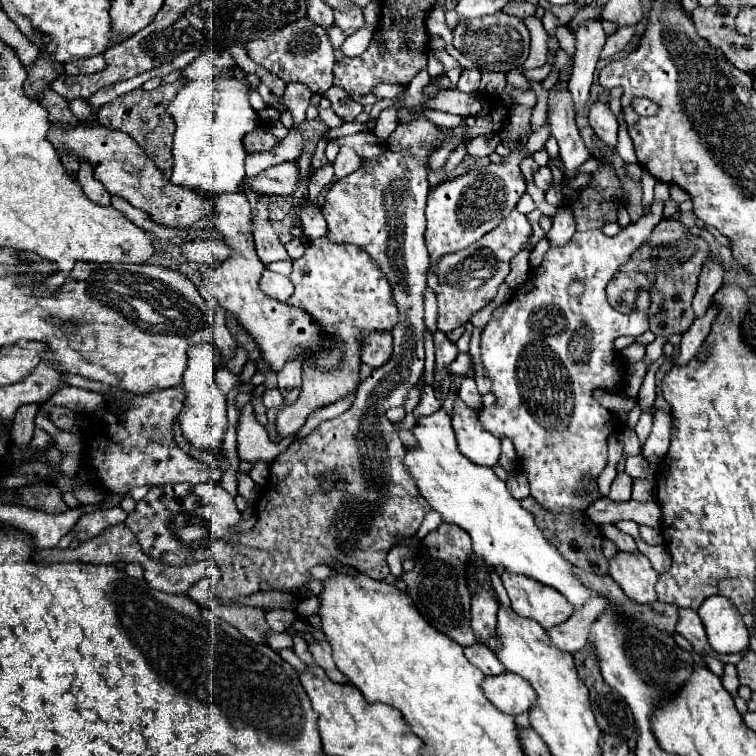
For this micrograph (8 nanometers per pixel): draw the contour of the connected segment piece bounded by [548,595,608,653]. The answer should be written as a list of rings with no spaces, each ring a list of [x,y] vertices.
[[[604,595],[588,599],[578,611],[572,613],[572,617],[568,621],[564,621],[562,625],[556,625],[548,631],[552,643],[560,651],[570,651],[570,653],[580,651],[588,643],[588,633],[590,633],[592,623],[604,613],[606,605],[608,603],[604,601]]]

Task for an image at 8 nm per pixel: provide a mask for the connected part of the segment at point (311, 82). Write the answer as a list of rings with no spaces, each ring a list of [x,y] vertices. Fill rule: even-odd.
[[[308,17],[292,21],[264,39],[246,43],[246,51],[254,63],[262,65],[284,83],[302,83],[316,95],[322,95],[332,87],[332,67],[336,61],[332,43],[326,31],[320,25],[314,25]]]

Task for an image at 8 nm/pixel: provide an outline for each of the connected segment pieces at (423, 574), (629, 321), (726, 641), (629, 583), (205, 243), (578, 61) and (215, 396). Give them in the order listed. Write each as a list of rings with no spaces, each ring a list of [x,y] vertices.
[[[442,523],[424,537],[424,545],[424,551],[414,561],[414,569],[402,575],[408,585],[408,595],[432,627],[452,637],[462,647],[474,645],[476,637],[470,629],[470,593],[466,585],[466,563],[472,555],[470,535],[458,525]]]
[[[654,199],[654,213],[646,213],[638,223],[628,225],[616,237],[606,237],[600,229],[592,229],[574,233],[564,247],[550,247],[542,263],[532,267],[528,279],[514,291],[514,297],[494,309],[488,325],[482,331],[480,355],[492,381],[496,403],[492,407],[482,407],[478,417],[494,437],[510,439],[514,443],[518,459],[516,467],[526,475],[530,495],[550,513],[582,513],[590,503],[600,499],[600,491],[592,489],[592,493],[588,493],[582,481],[584,477],[594,481],[598,479],[606,467],[608,437],[618,431],[620,425],[614,421],[612,413],[594,399],[594,391],[602,389],[606,393],[620,393],[626,363],[614,349],[614,341],[624,333],[648,331],[644,311],[624,315],[610,307],[606,299],[606,285],[614,271],[618,271],[618,267],[630,259],[630,253],[646,241],[654,225],[662,219],[662,211],[664,201]]]
[[[708,597],[698,609],[698,615],[706,629],[708,643],[716,653],[728,655],[748,649],[748,631],[726,597]]]
[[[618,551],[608,561],[610,577],[622,587],[622,591],[636,603],[656,601],[656,581],[658,573],[652,569],[646,555],[640,551],[624,553]]]
[[[192,239],[182,245],[184,259],[192,263],[216,263],[230,257],[232,249],[218,239]]]
[[[596,19],[582,21],[576,29],[576,53],[574,53],[574,67],[572,75],[568,81],[568,91],[572,93],[576,109],[586,105],[592,77],[594,77],[594,67],[600,59],[600,51],[604,47],[606,35],[602,23]]]
[[[194,345],[188,353],[188,367],[184,373],[184,389],[186,389],[186,401],[178,415],[182,437],[188,445],[212,453],[220,453],[220,445],[224,441],[224,433],[228,429],[226,419],[226,397],[214,383],[216,375],[216,359],[212,353],[212,345]]]

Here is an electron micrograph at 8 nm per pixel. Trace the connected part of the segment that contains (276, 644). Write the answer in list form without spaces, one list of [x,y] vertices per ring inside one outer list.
[[[268,633],[266,635],[266,643],[274,649],[274,651],[280,651],[284,647],[292,647],[292,637],[288,633]]]

